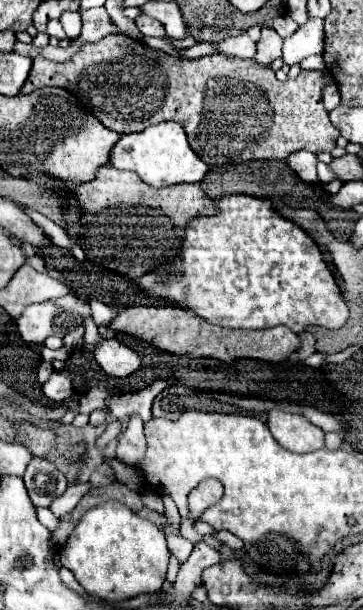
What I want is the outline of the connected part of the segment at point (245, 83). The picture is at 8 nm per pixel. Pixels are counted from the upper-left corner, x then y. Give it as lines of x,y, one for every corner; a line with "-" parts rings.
114,33
106,35
98,43
84,45
84,49
68,63
54,63
38,55
32,63
32,71
22,87
22,93
52,85
64,87
80,99
96,97
96,119
118,133
138,133
148,125
176,121
184,127
190,147
204,163
228,165
252,159
286,159
300,149
308,149
312,153
332,151
340,133
332,127
328,111
322,105
324,81
324,71
300,71
296,79
280,83
268,65
260,65
254,59
232,59
218,53
200,59
182,59
150,49
126,35

